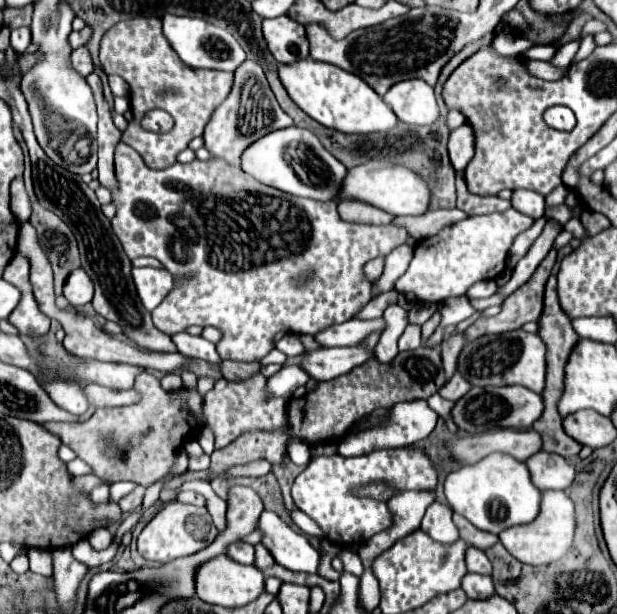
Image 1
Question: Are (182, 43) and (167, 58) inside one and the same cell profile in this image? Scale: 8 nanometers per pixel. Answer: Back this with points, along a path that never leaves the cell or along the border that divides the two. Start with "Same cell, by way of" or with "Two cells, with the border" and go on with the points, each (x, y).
Two cells, with the border (162, 18), (163, 33), (185, 65), (195, 69), (221, 70), (234, 73)

